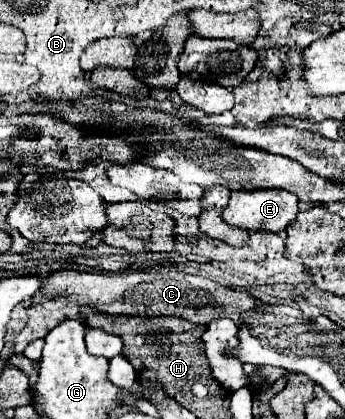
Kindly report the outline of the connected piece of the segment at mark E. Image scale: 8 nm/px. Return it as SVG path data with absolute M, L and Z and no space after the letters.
M255 189L255 191L233 191L229 205L223 209L223 219L241 229L249 231L269 231L269 233L281 233L297 215L297 197L283 189Z

